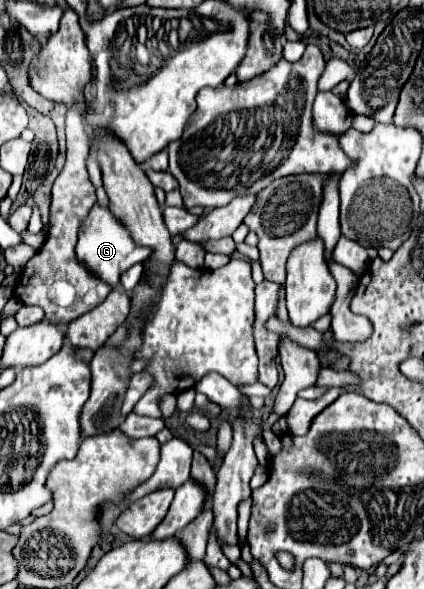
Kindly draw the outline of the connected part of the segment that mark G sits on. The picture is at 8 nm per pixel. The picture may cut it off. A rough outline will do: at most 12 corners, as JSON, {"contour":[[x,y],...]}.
{"contour":[[109,205],[81,221],[79,263],[117,287],[119,275],[151,255]]}

